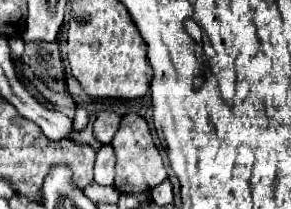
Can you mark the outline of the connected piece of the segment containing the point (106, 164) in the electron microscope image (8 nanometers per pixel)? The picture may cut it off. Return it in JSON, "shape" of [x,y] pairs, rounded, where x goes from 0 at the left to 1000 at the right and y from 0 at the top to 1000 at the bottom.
{"shape":[[[354,689],[333,727],[326,871],[347,890],[388,890],[395,852],[395,718],[381,689]]]}

